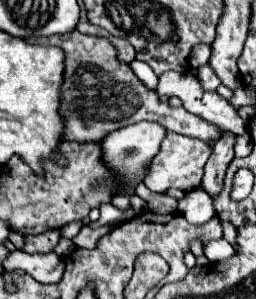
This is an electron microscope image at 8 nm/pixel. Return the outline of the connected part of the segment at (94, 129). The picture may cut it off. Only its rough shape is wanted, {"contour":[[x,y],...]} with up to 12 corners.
{"contour":[[102,37],[26,39],[66,53],[64,141],[102,141],[138,121],[216,141],[172,109]]}

